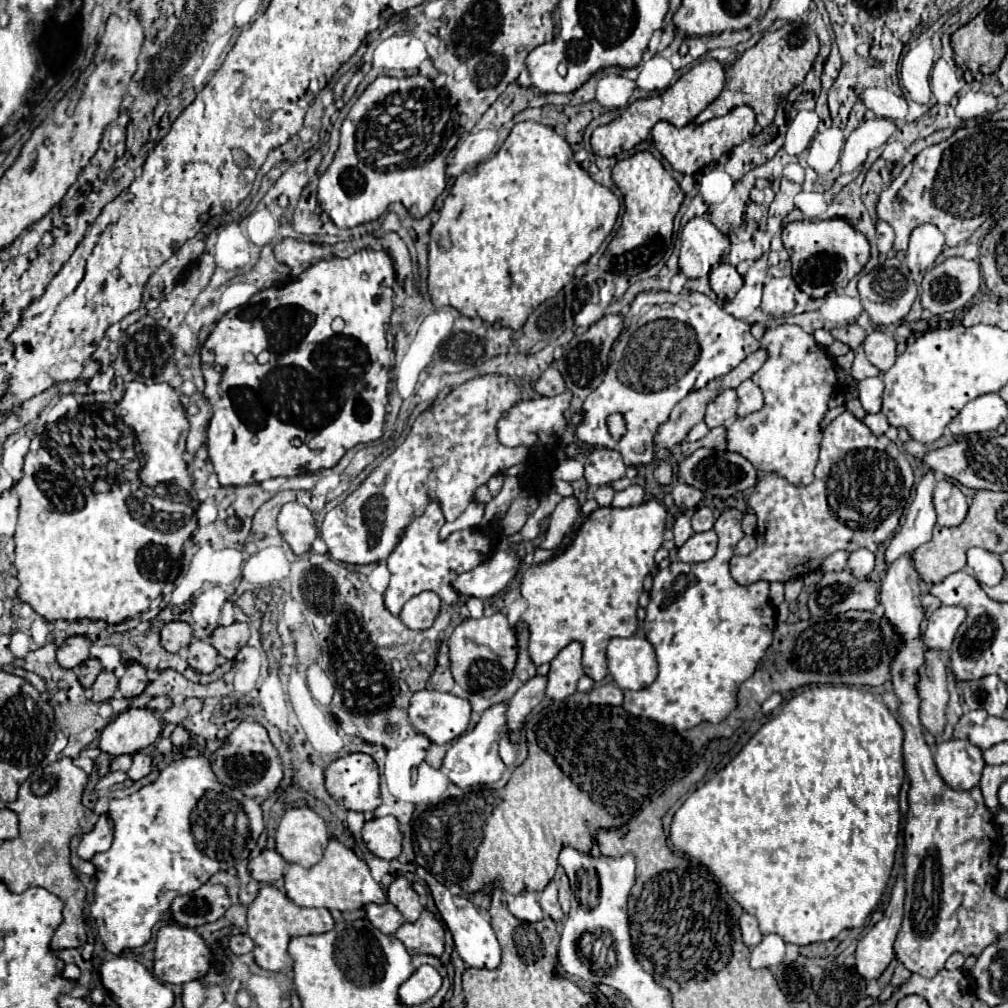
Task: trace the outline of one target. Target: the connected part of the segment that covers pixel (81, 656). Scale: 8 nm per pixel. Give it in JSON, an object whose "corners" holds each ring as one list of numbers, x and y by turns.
{"corners":[[68,637,64,641,64,645,58,649,58,663,66,669,74,669,80,663,84,663,84,659,90,657,90,645,92,641,88,637]]}

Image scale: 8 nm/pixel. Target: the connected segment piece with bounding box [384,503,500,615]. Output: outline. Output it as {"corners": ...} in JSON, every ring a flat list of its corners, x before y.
{"corners":[[430,503,426,511,416,517,406,533,402,535,400,543,388,557,388,571,390,571,390,583,384,593,384,605,392,615,398,615,402,605,422,593,422,591,434,591,440,595,440,599,448,605,458,603,460,595,450,587,450,583,464,571,474,569,482,561,486,561,496,545,496,539,500,535,500,529,494,525,486,529,470,529,470,531,456,531,446,541,440,541,438,531,444,525,444,515,440,511,438,503]]}

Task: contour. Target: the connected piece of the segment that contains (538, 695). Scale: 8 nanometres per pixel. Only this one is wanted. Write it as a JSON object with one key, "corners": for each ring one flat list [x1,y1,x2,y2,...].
{"corners":[[532,677,526,681,516,695,508,701,508,711,506,711,506,735,512,743,518,743,518,735,522,729,524,719,528,713,544,699,544,687,546,687,546,677]]}

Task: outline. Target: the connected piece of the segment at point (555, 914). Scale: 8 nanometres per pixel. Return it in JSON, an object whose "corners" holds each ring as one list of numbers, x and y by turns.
{"corners":[[554,881,538,895,538,903,540,903,540,907,544,909,544,913,552,921,556,921,556,923,564,921,564,913,562,913,560,903,558,903,558,891,556,891,556,883]]}

